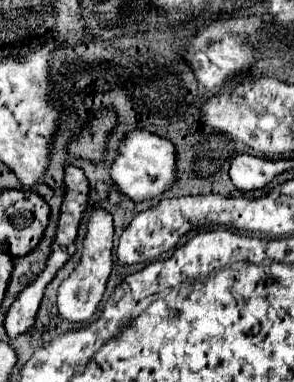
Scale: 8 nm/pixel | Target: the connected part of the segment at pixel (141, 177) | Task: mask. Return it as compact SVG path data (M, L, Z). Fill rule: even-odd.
M133 131L119 145L119 157L111 169L113 183L135 203L161 197L177 183L177 151L175 145L149 131Z

